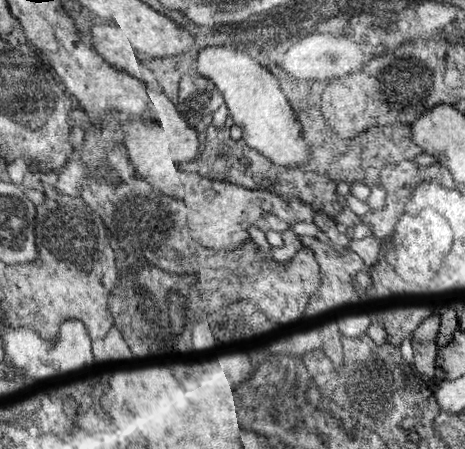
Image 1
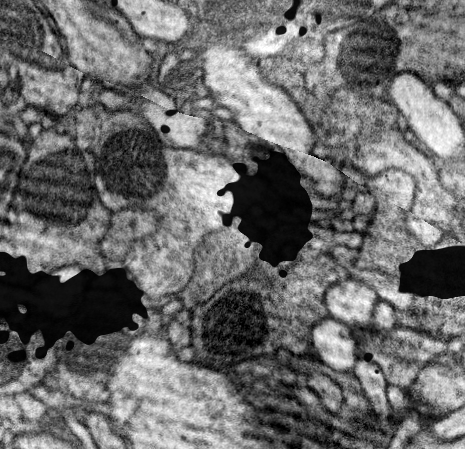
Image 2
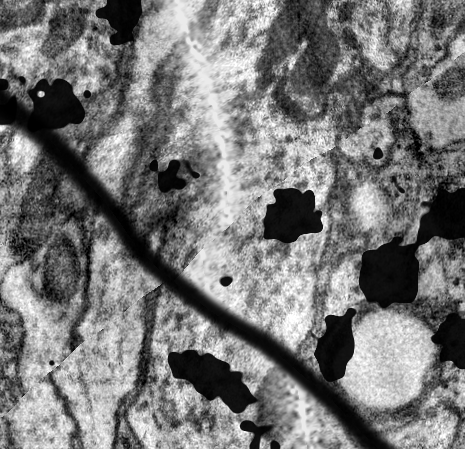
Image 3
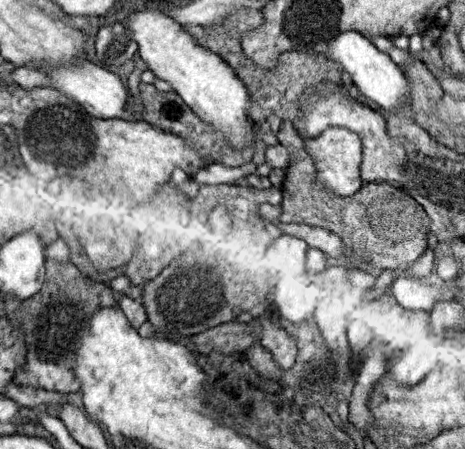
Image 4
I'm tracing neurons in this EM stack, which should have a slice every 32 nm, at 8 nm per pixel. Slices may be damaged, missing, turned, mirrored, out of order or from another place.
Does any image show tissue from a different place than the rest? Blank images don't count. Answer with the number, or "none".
3

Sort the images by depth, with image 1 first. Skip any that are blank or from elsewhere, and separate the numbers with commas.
1, 4, 2

